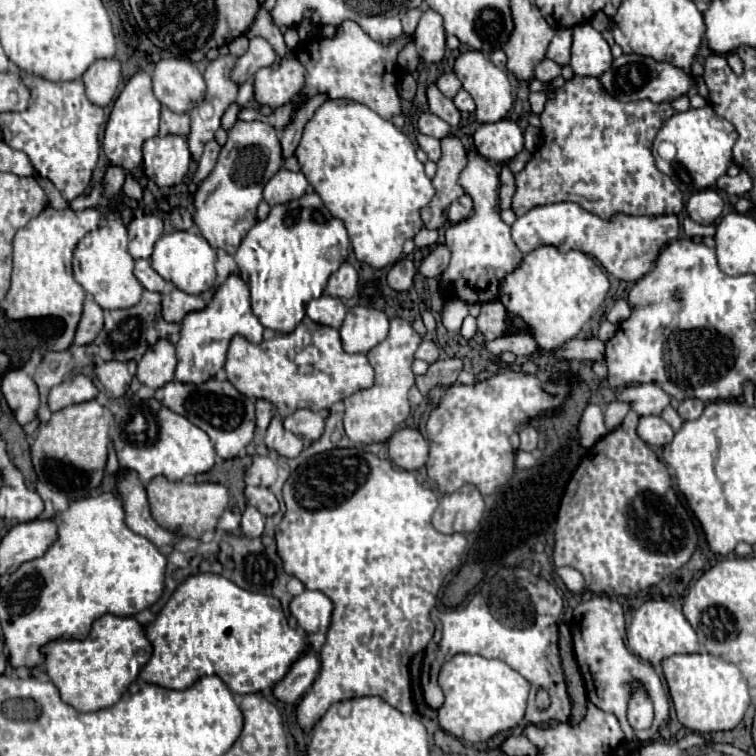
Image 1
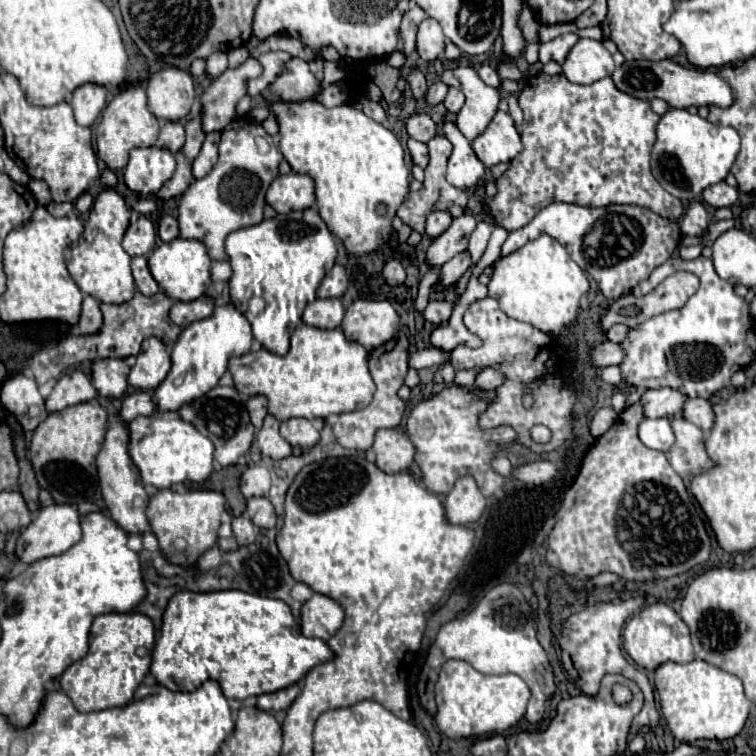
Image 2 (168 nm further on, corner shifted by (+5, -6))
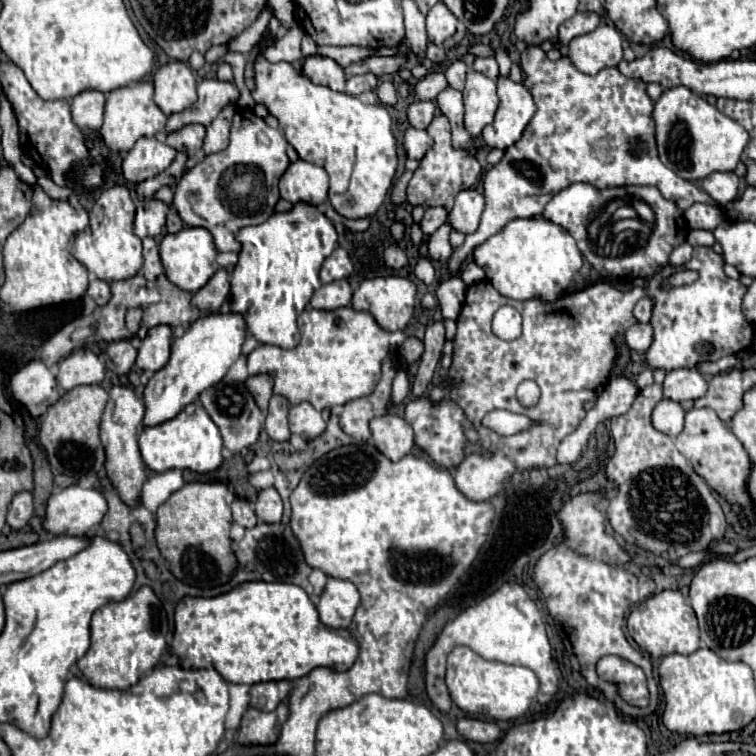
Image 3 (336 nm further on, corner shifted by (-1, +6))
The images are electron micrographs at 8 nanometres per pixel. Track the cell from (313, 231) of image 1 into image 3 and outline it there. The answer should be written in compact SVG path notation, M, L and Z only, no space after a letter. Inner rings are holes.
M298 202L288 212L276 212L266 222L258 226L246 226L238 232L236 240L242 244L238 264L234 272L230 274L230 308L234 312L240 312L246 320L248 332L262 344L272 344L280 348L294 348L300 340L296 318L308 305L316 284L320 284L318 272L326 256L334 252L334 246L338 242L338 234L334 224L312 204Z

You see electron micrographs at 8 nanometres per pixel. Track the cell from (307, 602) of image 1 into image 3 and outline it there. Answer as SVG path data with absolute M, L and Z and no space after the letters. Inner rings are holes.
M328 578L328 584L316 608L322 624L330 628L348 628L358 604L360 594L352 582Z

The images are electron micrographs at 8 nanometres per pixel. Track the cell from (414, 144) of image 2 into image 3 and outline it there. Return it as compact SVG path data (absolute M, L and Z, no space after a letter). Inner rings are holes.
M408 128L404 134L404 148L408 158L422 158L428 148L432 148L432 140L428 142L428 132L426 130L418 130L418 128Z

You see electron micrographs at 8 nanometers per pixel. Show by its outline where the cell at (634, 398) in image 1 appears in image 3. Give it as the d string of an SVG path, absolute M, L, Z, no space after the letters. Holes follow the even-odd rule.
M672 370L662 384L664 398L674 402L696 400L706 392L708 384L698 370Z

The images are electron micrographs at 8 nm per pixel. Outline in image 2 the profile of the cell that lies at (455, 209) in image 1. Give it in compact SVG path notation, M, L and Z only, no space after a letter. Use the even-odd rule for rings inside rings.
M432 212L428 218L426 218L426 232L430 238L438 238L446 228L448 224L452 222L452 216L448 212Z

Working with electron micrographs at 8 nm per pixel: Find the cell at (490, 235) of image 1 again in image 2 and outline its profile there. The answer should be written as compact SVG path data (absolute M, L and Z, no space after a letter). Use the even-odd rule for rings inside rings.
M446 120L442 124L442 130L444 130L444 136L452 142L454 150L450 154L450 160L448 160L448 174L446 174L446 180L452 184L452 186L458 186L458 188L468 188L470 192L476 190L476 184L478 180L484 178L484 166L480 164L480 160L476 158L470 142L462 136L462 132L458 130L458 126L450 120Z

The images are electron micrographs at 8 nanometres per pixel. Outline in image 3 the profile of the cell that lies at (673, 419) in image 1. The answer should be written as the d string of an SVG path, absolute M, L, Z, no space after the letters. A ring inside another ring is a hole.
M692 408L686 412L686 426L676 436L678 452L692 464L692 468L714 488L718 494L726 496L728 502L742 508L750 508L750 496L746 494L746 476L750 470L750 458L736 436L726 428L726 424L710 408Z

